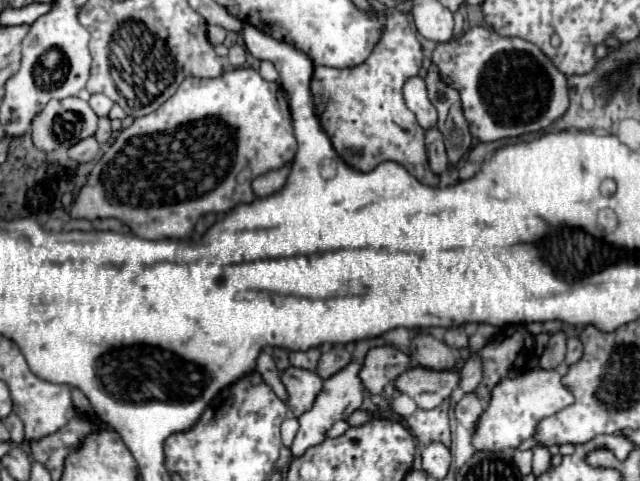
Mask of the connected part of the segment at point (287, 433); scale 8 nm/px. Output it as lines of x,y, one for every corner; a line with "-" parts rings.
288,417
288,419
282,423
282,445
290,447
296,431
298,431
298,419
296,419
296,417

